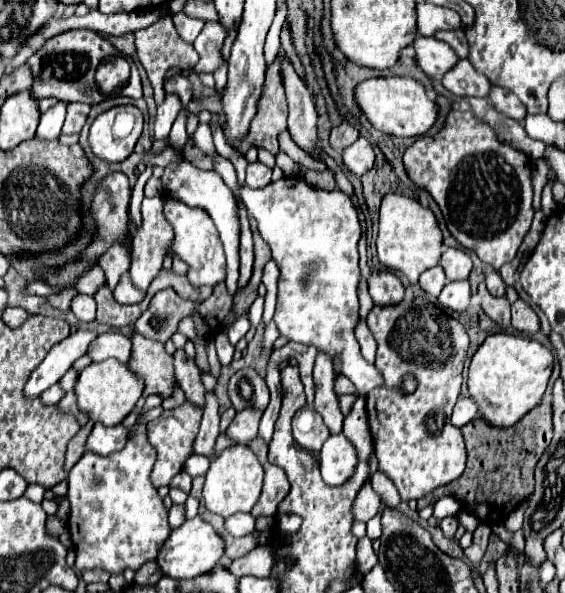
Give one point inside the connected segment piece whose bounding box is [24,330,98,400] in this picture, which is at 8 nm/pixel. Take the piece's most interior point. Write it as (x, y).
(58, 361)

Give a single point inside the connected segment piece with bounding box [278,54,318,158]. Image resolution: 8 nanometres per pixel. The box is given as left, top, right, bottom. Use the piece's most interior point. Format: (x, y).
(302, 121)

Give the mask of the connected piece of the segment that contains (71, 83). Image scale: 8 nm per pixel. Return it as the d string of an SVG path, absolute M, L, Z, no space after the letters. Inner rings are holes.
M66 30L62 34L56 34L50 40L46 40L46 44L36 54L32 54L26 62L32 68L32 76L34 76L32 94L36 100L44 96L56 96L62 102L78 100L86 104L98 104L102 102L102 94L96 86L94 72L100 66L100 62L104 62L104 58L118 56L118 54L120 52L94 30ZM46 64L58 64L58 66L54 66L54 74L48 82L40 82L38 74L44 70Z

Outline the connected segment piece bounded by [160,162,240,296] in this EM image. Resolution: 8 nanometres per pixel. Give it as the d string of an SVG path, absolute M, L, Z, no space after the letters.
M188 162L168 164L164 168L164 174L160 180L162 180L168 196L172 196L176 200L184 200L184 204L188 204L188 206L200 206L212 216L212 220L220 232L220 238L224 242L224 252L226 252L226 262L228 262L226 288L228 288L228 294L234 296L238 290L238 244L240 244L240 216L238 216L238 200L236 200L234 192L226 186L226 182L222 180L222 176L218 172L200 170Z

